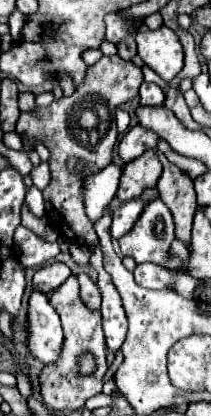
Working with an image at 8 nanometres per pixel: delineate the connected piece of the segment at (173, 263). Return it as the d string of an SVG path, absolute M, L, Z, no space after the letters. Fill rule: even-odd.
M157 198L157 200L147 204L147 208L139 216L137 224L133 226L133 230L119 238L119 246L121 246L123 256L131 256L137 264L153 262L153 264L161 264L163 268L169 268L169 272L179 272L179 270L185 270L185 264L183 264L181 258L171 254L171 242L173 240L175 240L173 216L171 216L169 208Z

